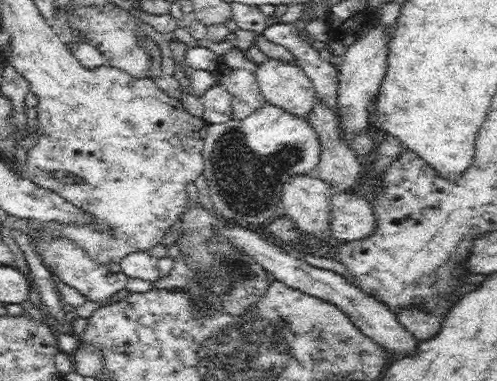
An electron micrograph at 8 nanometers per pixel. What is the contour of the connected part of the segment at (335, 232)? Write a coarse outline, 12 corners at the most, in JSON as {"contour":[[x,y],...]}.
{"contour":[[352,192],[331,198],[331,236],[365,239],[377,229],[372,202]]}

